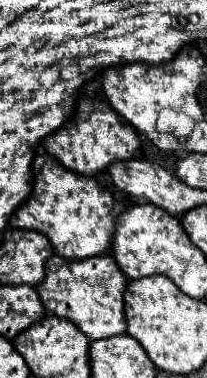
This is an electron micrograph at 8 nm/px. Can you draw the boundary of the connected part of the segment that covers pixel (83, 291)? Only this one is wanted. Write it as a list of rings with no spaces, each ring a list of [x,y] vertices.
[[[108,253],[82,261],[68,261],[60,255],[52,255],[46,259],[46,279],[38,283],[36,291],[48,313],[72,321],[90,341],[94,341],[126,333],[124,287],[126,277]]]

